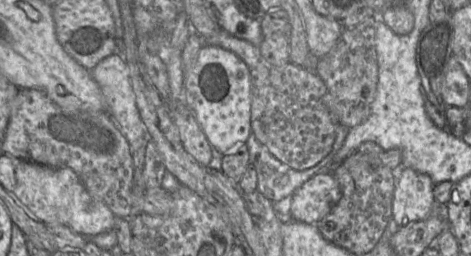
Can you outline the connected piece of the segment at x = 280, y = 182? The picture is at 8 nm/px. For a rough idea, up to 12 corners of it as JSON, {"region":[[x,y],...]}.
{"region":[[340,124],[331,152],[298,171],[275,158],[252,132],[245,142],[257,189],[272,202],[291,197],[326,167],[350,128]]}

